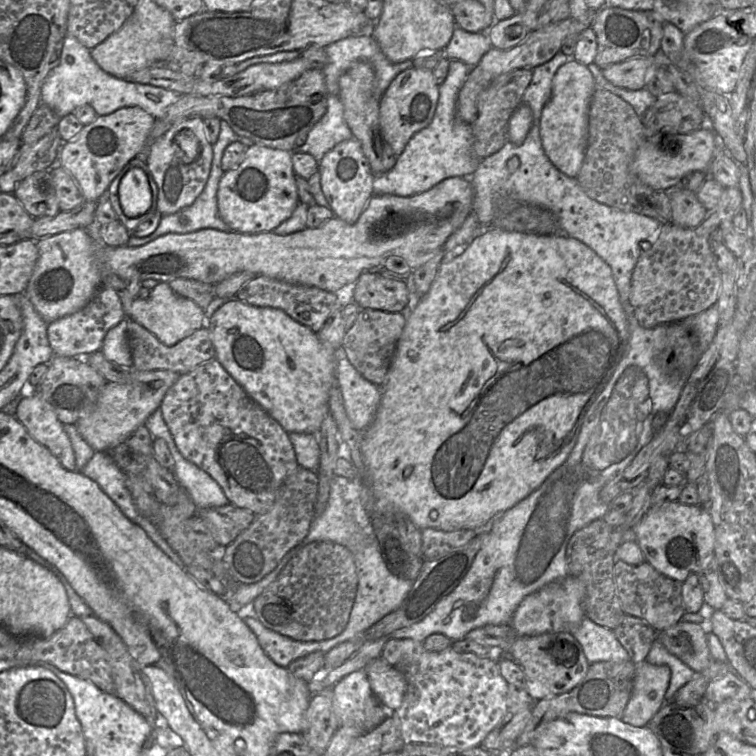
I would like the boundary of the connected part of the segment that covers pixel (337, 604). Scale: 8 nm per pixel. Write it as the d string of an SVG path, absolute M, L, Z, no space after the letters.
M314 541L303 547L282 569L279 576L254 601L255 618L281 635L297 641L333 638L345 628L357 590L357 573L352 553L340 544Z

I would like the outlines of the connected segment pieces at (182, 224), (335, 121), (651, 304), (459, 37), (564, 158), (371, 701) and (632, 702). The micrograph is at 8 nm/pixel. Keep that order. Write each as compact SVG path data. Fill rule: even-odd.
M221 120L219 137L216 143L213 144L213 159L211 164L211 171L207 183L201 194L190 206L180 210L177 213L163 216L159 223L159 226L152 234L143 238L130 236L130 239L128 240L126 245L129 247L140 247L165 234L184 234L207 228L216 229L224 232L233 232L221 218L217 204L217 192L219 182L225 173L225 171L222 169L222 156L227 146L233 142L240 142L247 148L254 144L254 142L249 138L236 134L226 121Z
M328 95L327 111L309 132L305 143L293 153L311 154L318 163L339 143L354 138L344 119L344 107L337 95Z
M727 187L718 205L696 228L662 224L651 247L641 254L632 273L629 300L642 327L653 328L680 322L717 302L722 278L715 263L709 236L723 222L732 221L741 208L741 190L739 187Z
M456 27L444 49L444 56L450 60L462 61L471 68L492 47L488 34L468 32Z
M572 59L562 65L552 80L551 97L540 118L540 138L546 156L568 177L577 177L587 148L589 108L596 89L595 80L587 66Z
M364 669L342 678L332 691L338 727L355 726L369 732L382 723L388 713L374 695Z
M646 660L635 665L633 689L621 719L632 726L647 726L665 703L670 668Z

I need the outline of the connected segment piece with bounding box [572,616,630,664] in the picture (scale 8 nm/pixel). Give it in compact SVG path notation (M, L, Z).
M587 616L582 619L572 634L580 643L590 664L600 661L620 663L630 660L613 630L596 624Z

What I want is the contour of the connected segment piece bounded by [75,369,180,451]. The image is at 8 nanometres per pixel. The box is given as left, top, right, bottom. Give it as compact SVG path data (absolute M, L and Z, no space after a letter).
M132 369L128 381L107 382L96 402L79 418L76 428L94 449L108 451L127 440L147 418L161 406L167 390L178 380L180 374L166 369L139 371Z

